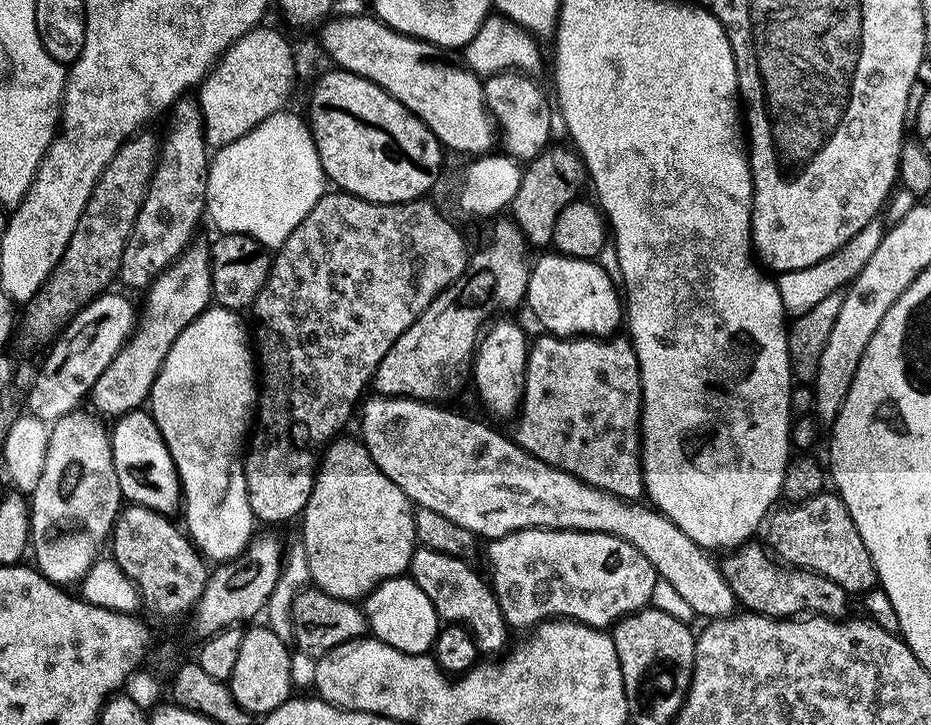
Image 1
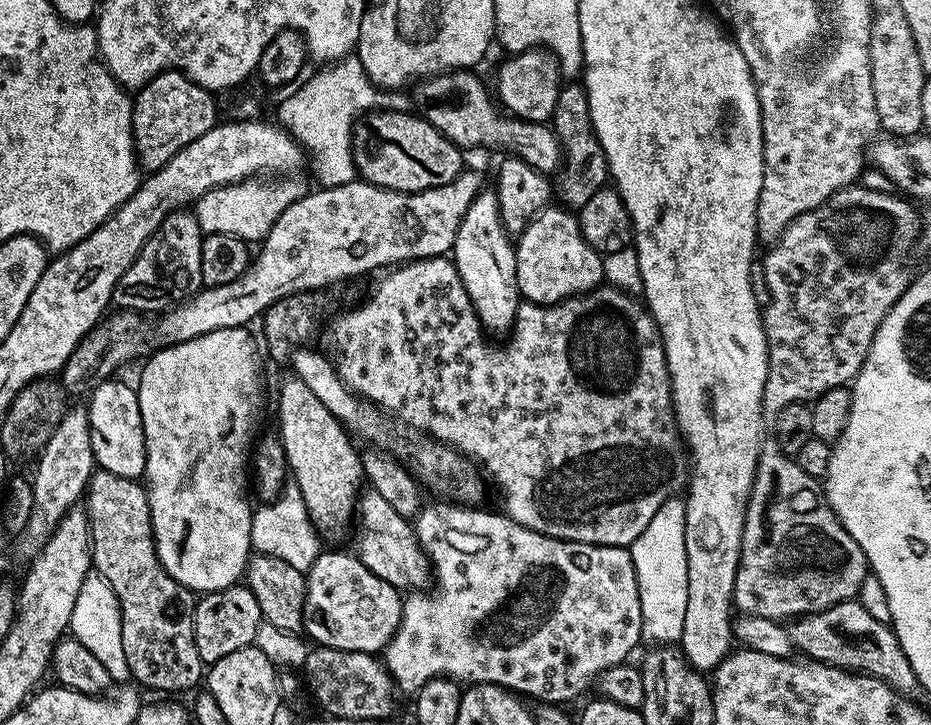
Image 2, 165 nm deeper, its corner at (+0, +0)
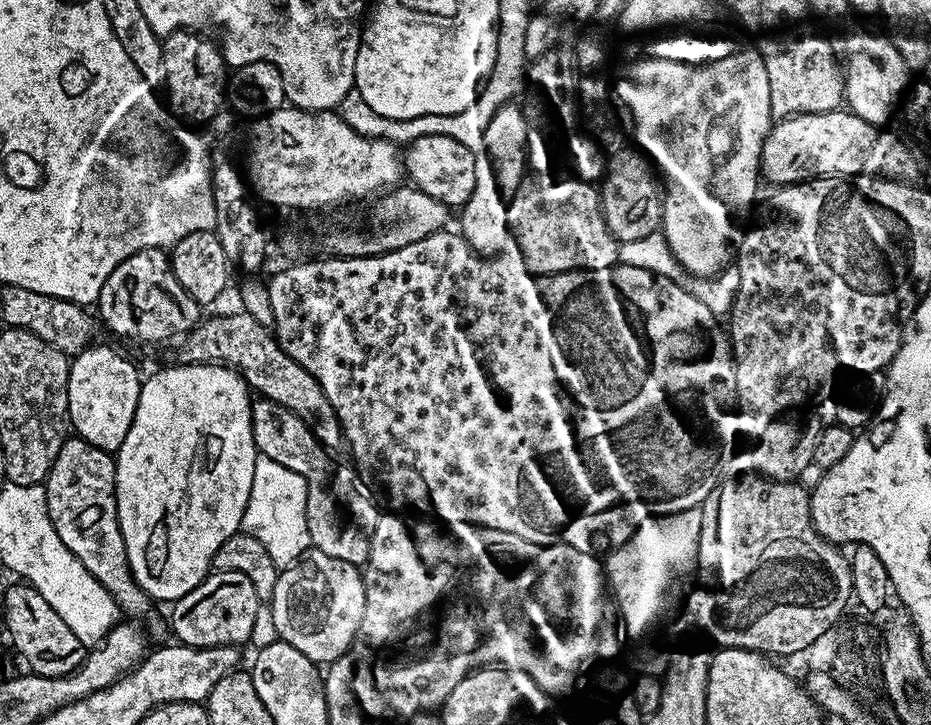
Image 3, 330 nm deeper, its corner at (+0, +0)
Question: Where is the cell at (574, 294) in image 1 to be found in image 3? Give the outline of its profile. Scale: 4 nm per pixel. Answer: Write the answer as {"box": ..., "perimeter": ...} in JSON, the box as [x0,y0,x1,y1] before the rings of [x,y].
{"box":[508,174,618,276],"perimeter":[[[540,174],[521,183],[515,198],[508,207],[508,231],[514,248],[520,251],[519,259],[527,271],[537,276],[551,276],[554,272],[593,272],[613,267],[617,263],[618,242],[606,230],[606,222],[600,213],[600,193],[584,180],[567,178],[555,180],[552,174]]]}

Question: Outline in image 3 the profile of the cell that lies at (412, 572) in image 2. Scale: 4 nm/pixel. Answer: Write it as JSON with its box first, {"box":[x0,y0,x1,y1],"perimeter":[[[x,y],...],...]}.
{"box":[252,403,378,566],"perimeter":[[[257,403],[252,410],[252,429],[260,456],[270,458],[278,462],[278,466],[286,466],[294,470],[294,474],[302,474],[302,478],[306,478],[306,530],[310,530],[311,547],[322,550],[322,554],[330,554],[330,558],[342,558],[342,562],[357,566],[367,564],[372,545],[370,533],[376,529],[378,515],[375,506],[360,493],[361,485],[353,469],[335,464],[328,457],[331,456],[329,449],[323,448],[318,438],[314,438],[306,422],[280,404]]]}

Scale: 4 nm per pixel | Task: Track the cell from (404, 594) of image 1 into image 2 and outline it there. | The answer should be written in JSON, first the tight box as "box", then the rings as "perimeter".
{"box":[303,551,401,653],"perimeter":[[[321,551],[304,582],[303,635],[313,645],[347,652],[383,653],[400,625],[401,593],[390,582],[370,574],[351,551]]]}

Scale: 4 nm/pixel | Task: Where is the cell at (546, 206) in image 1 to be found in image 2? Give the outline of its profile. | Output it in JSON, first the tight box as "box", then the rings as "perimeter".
{"box":[550,82,609,210],"perimeter":[[[568,82],[563,85],[554,105],[550,127],[556,133],[562,149],[560,171],[554,176],[554,196],[563,207],[579,210],[590,202],[590,197],[609,183],[608,159],[598,142],[596,131],[590,118],[590,102],[583,83]]]}

